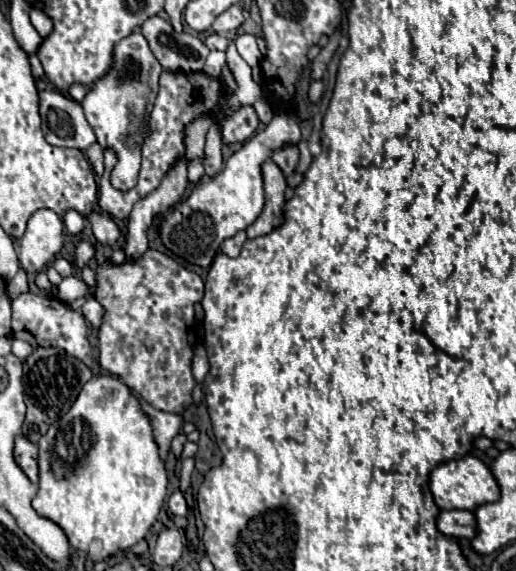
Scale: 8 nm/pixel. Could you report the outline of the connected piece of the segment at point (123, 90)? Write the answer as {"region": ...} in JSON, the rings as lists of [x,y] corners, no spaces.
{"region":[[[137,29],[135,33],[131,33],[129,37],[121,39],[115,45],[115,61],[111,71],[105,77],[101,77],[93,87],[87,89],[87,95],[81,103],[85,117],[97,135],[99,145],[103,149],[113,147],[119,157],[111,173],[111,183],[121,191],[135,187],[141,163],[141,145],[123,141],[123,137],[145,137],[145,119],[151,113],[153,101],[157,97],[159,75],[161,75],[161,65],[151,53],[149,43]]]}

